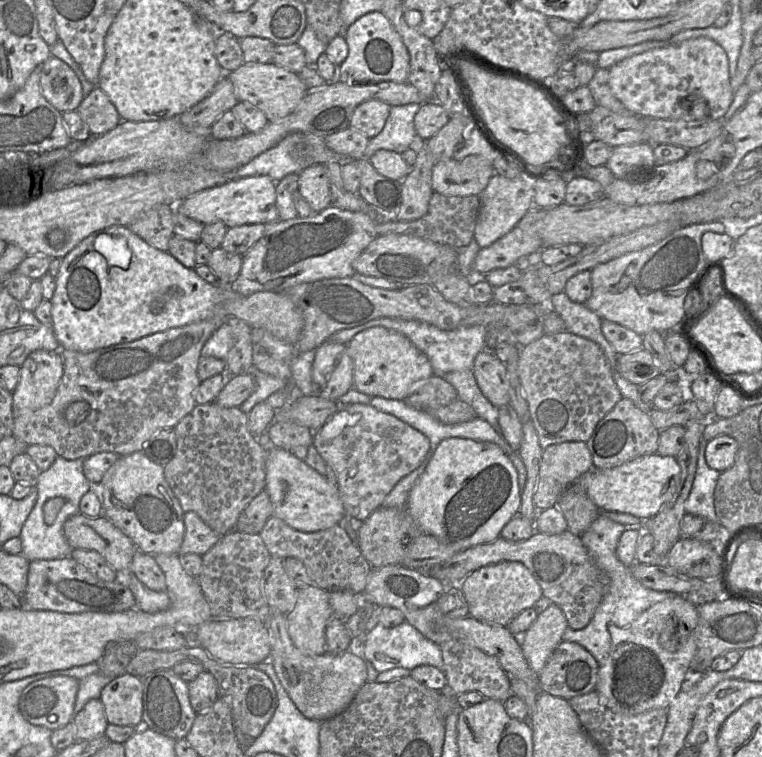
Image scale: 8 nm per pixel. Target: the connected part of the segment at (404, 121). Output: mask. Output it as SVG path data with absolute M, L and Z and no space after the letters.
M411 103L392 106L382 131L369 140L363 159L369 160L375 152L381 149L402 154L408 148L416 145L418 136L414 126L414 118L421 105Z

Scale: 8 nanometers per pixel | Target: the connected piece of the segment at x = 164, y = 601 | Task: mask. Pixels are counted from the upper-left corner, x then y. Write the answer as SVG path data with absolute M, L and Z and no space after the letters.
M130 570L117 571L116 581L128 587L135 597L136 608L157 613L169 608L170 600L166 591L154 591L145 586Z

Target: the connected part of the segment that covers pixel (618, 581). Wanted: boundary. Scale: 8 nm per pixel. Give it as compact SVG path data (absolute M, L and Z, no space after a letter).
M600 513L599 517L590 525L590 527L580 536L583 545L589 552L589 555L596 567L605 573L609 579L609 585L598 608L596 609L589 624L580 630L573 630L569 627L562 636L562 641L575 642L584 647L595 658L598 665L602 665L608 657L611 649L611 640L618 631L609 628L626 628L640 614L656 603L674 597L673 592L655 591L643 587L632 575L630 567L625 566L616 555L616 548L620 536L626 527L609 519L605 513Z

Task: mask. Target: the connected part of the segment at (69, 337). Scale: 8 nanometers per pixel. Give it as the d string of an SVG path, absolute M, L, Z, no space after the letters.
M110 226L82 240L61 259L55 281L56 289L50 300L52 328L61 350L88 353L183 327L212 315L238 318L251 327L262 328L290 344L298 341L304 326L300 309L284 293L262 291L243 296L230 286L210 284L198 276L195 268L186 268L168 251L161 251L149 245L127 226Z

